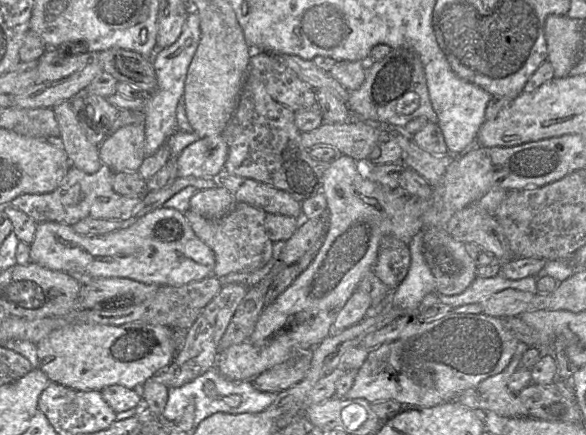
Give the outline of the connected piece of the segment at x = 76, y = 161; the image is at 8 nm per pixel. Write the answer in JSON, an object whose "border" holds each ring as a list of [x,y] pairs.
{"border":[[[60,102],[52,109],[60,128],[59,142],[71,165],[87,174],[97,172],[102,165],[99,147],[91,143],[83,132],[71,103]]]}

